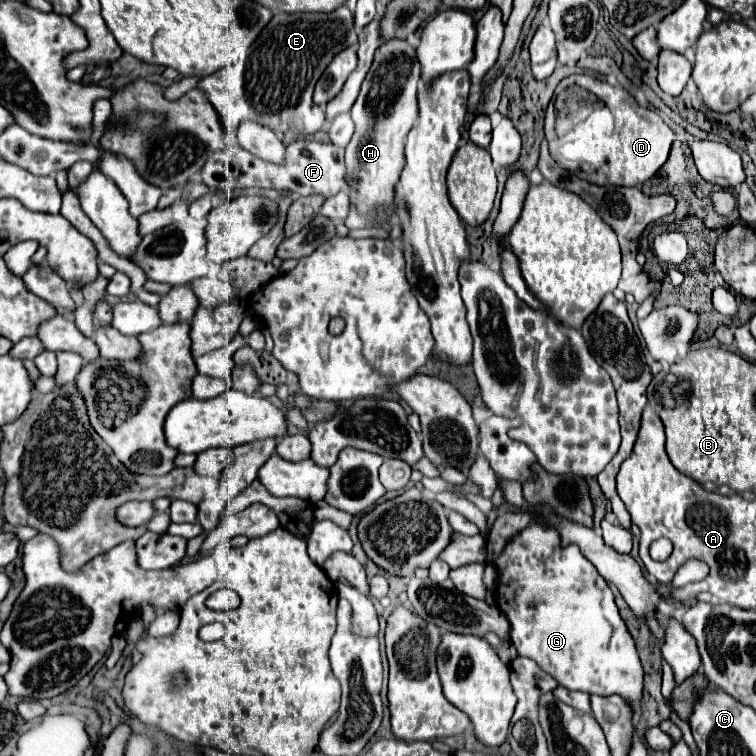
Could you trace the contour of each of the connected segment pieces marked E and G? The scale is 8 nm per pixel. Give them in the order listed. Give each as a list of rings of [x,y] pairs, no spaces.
[[[346,5],[332,13],[276,13],[252,43],[242,63],[238,59],[204,77],[198,87],[206,91],[208,101],[220,113],[228,135],[236,133],[242,119],[284,133],[288,131],[288,127],[284,127],[286,115],[292,115],[292,133],[316,133],[324,127],[326,117],[324,111],[314,105],[312,89],[332,57],[352,43],[356,43],[356,31]]]
[[[532,523],[516,537],[508,539],[502,553],[494,559],[498,571],[496,603],[510,623],[510,641],[518,655],[534,659],[542,671],[552,675],[558,685],[570,691],[586,691],[590,695],[620,695],[636,713],[640,711],[644,669],[634,647],[634,639],[622,621],[608,581],[582,555],[580,547],[560,545],[560,533],[548,525]]]

